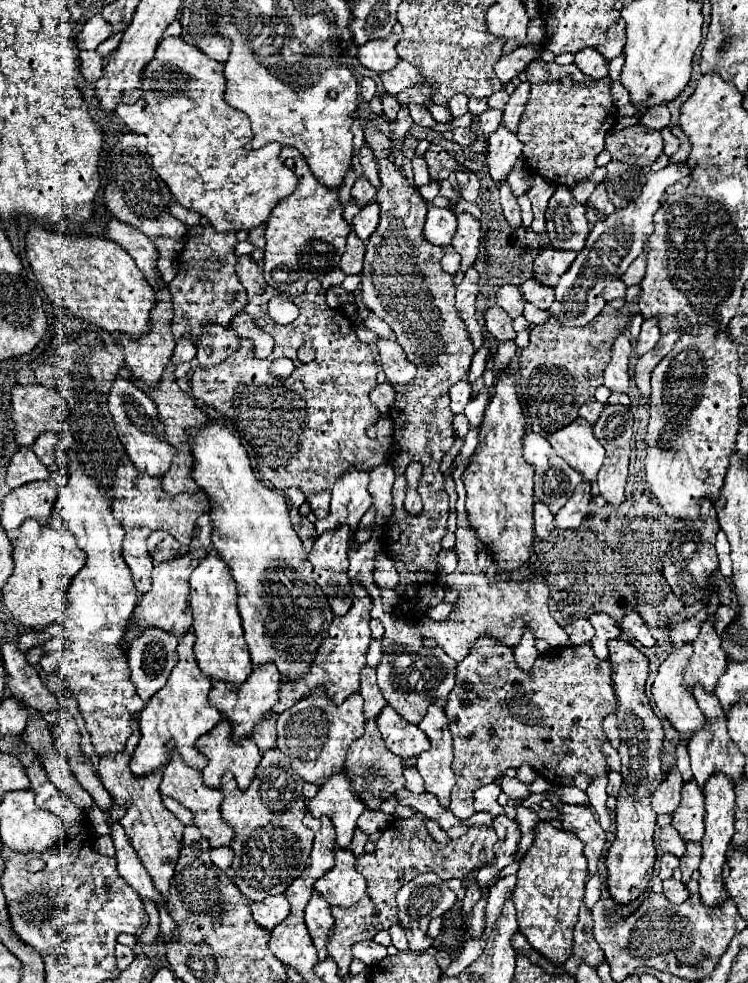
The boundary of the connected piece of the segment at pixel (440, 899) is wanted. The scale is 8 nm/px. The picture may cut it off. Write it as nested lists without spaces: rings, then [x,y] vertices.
[[[421,874],[415,880],[407,882],[399,892],[397,892],[397,916],[399,924],[405,928],[409,948],[413,952],[423,952],[433,946],[433,938],[427,934],[427,926],[431,918],[445,914],[453,904],[457,902],[457,894],[445,886],[445,882],[437,874]]]

